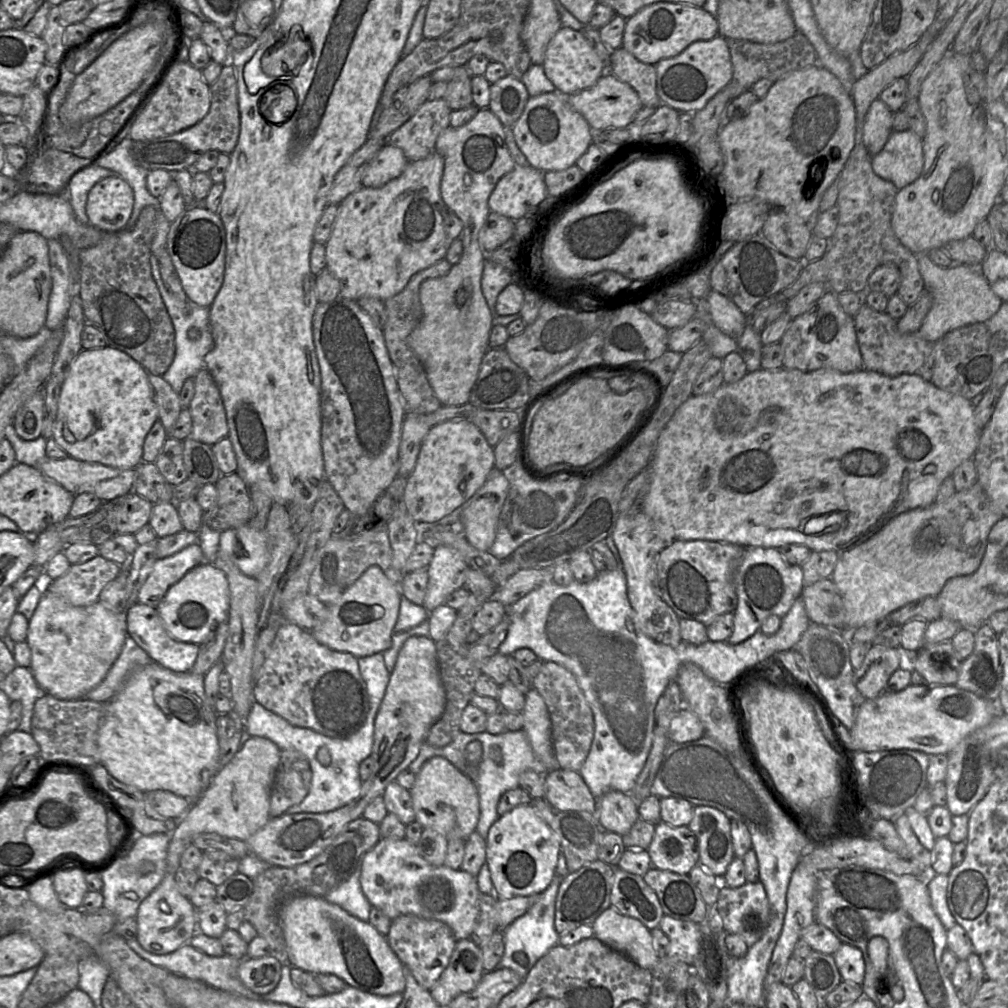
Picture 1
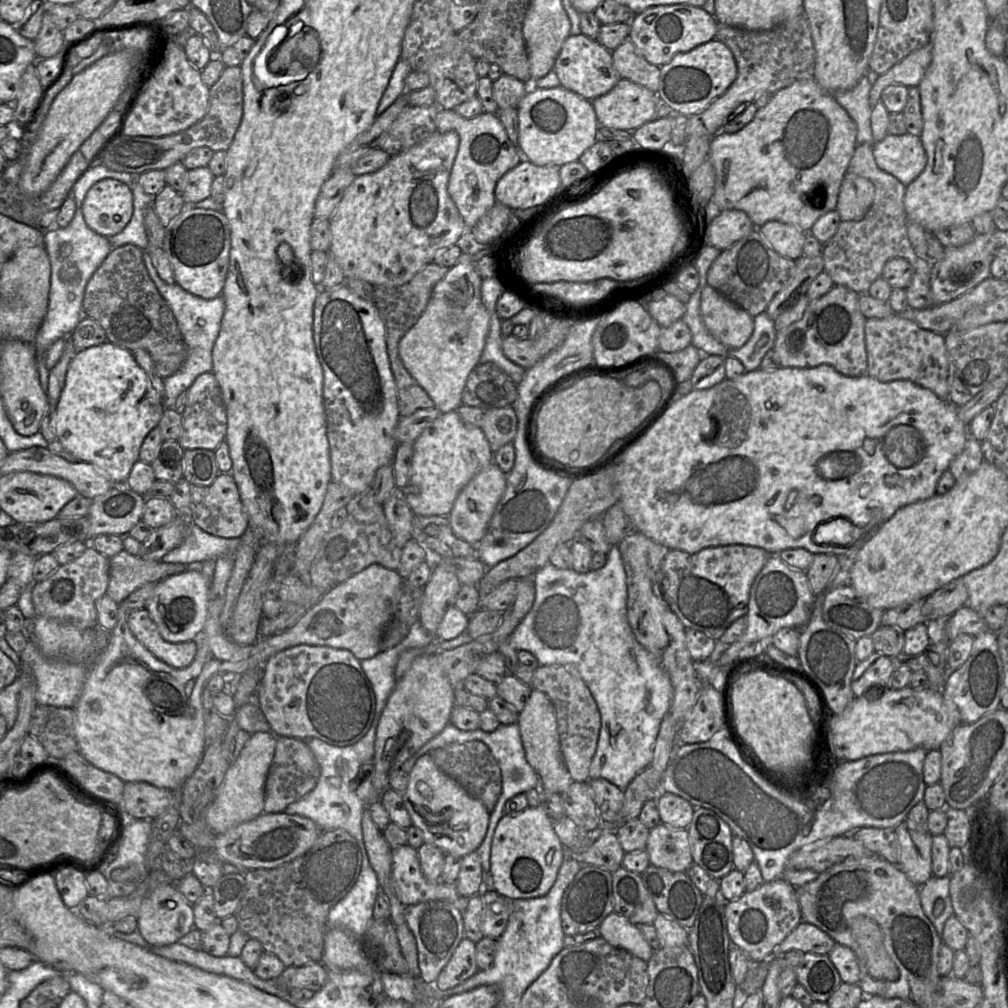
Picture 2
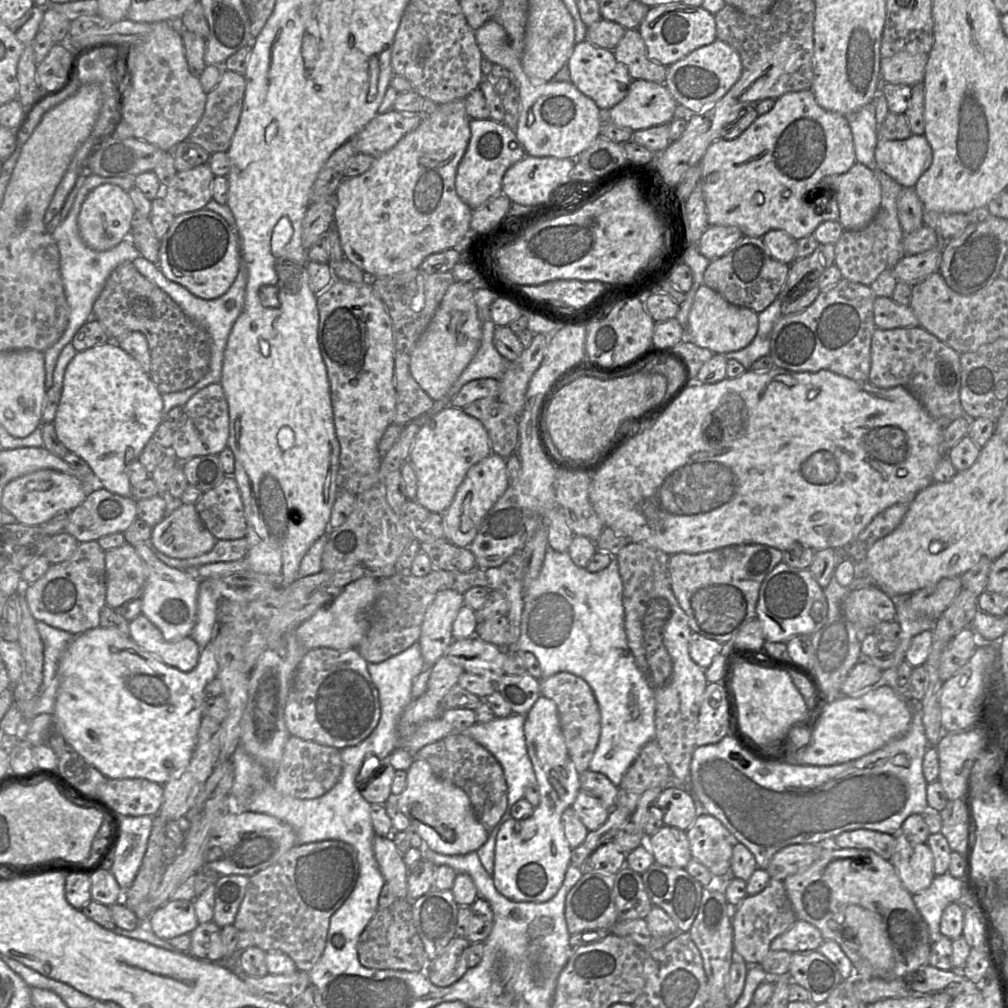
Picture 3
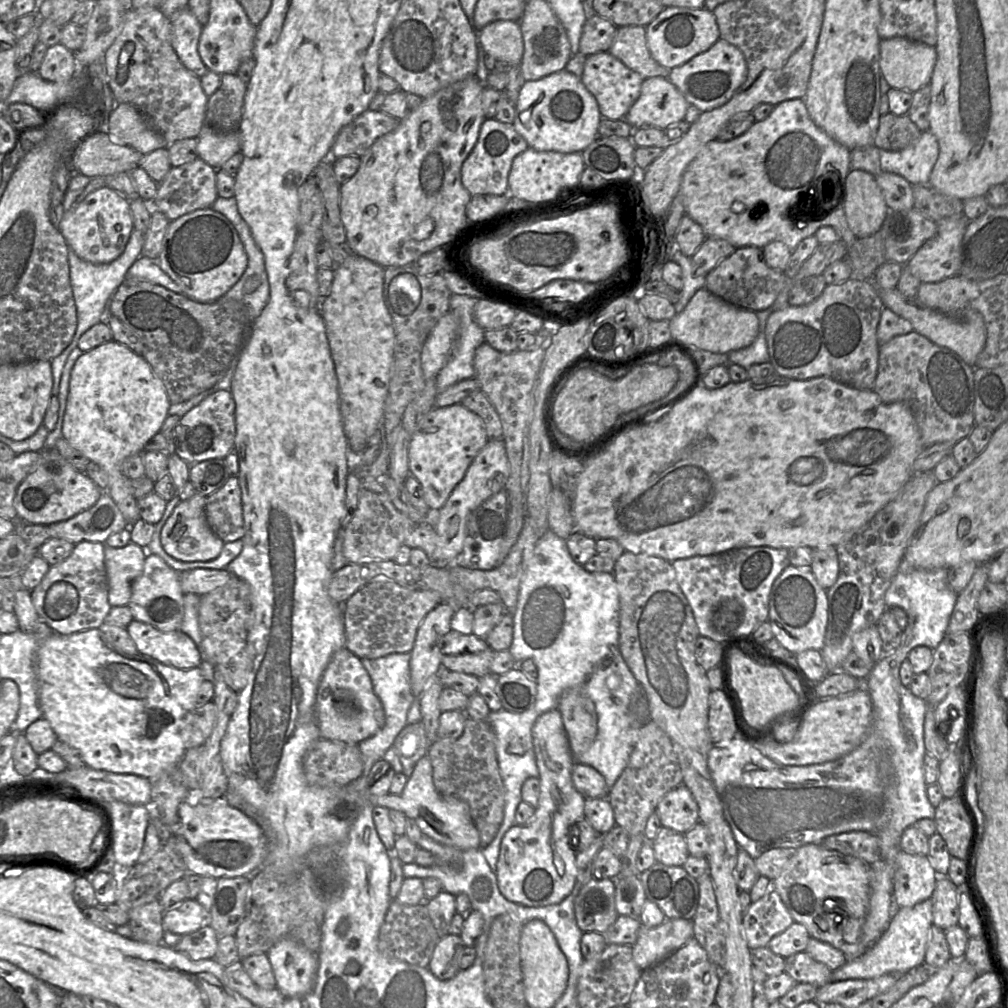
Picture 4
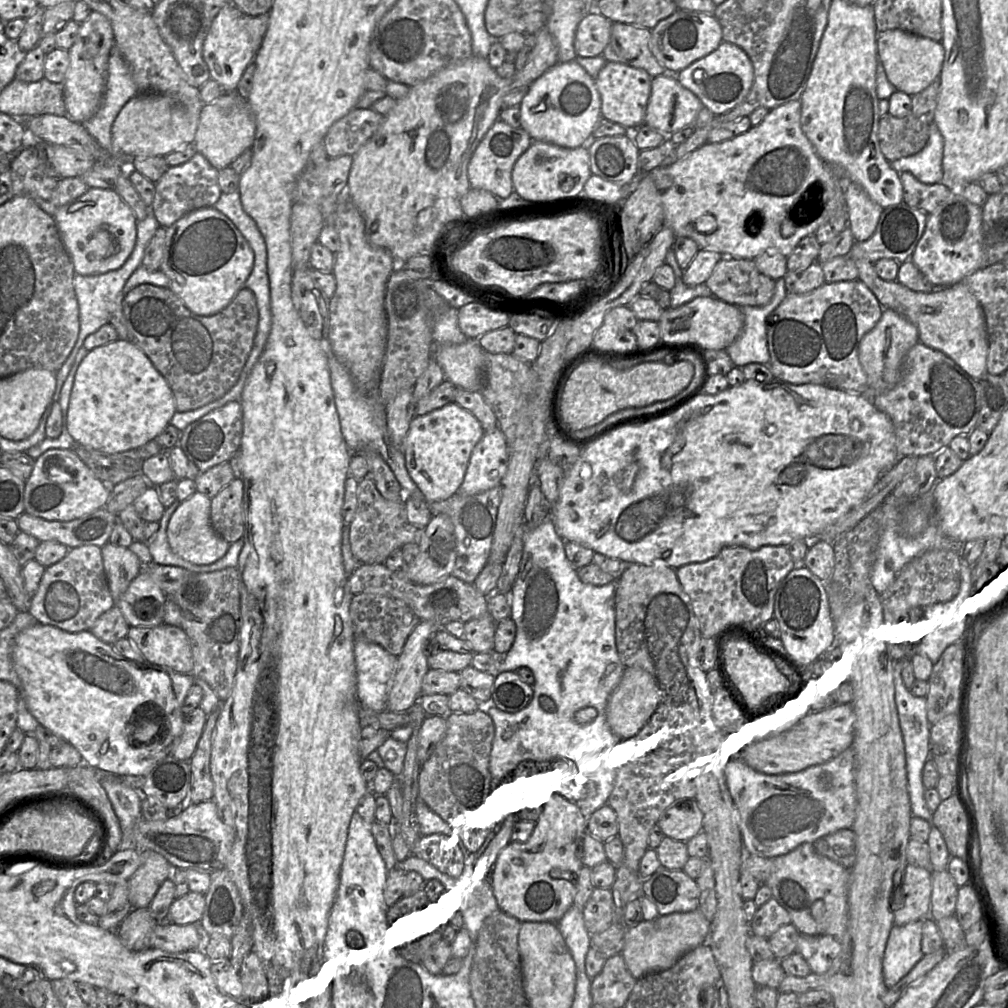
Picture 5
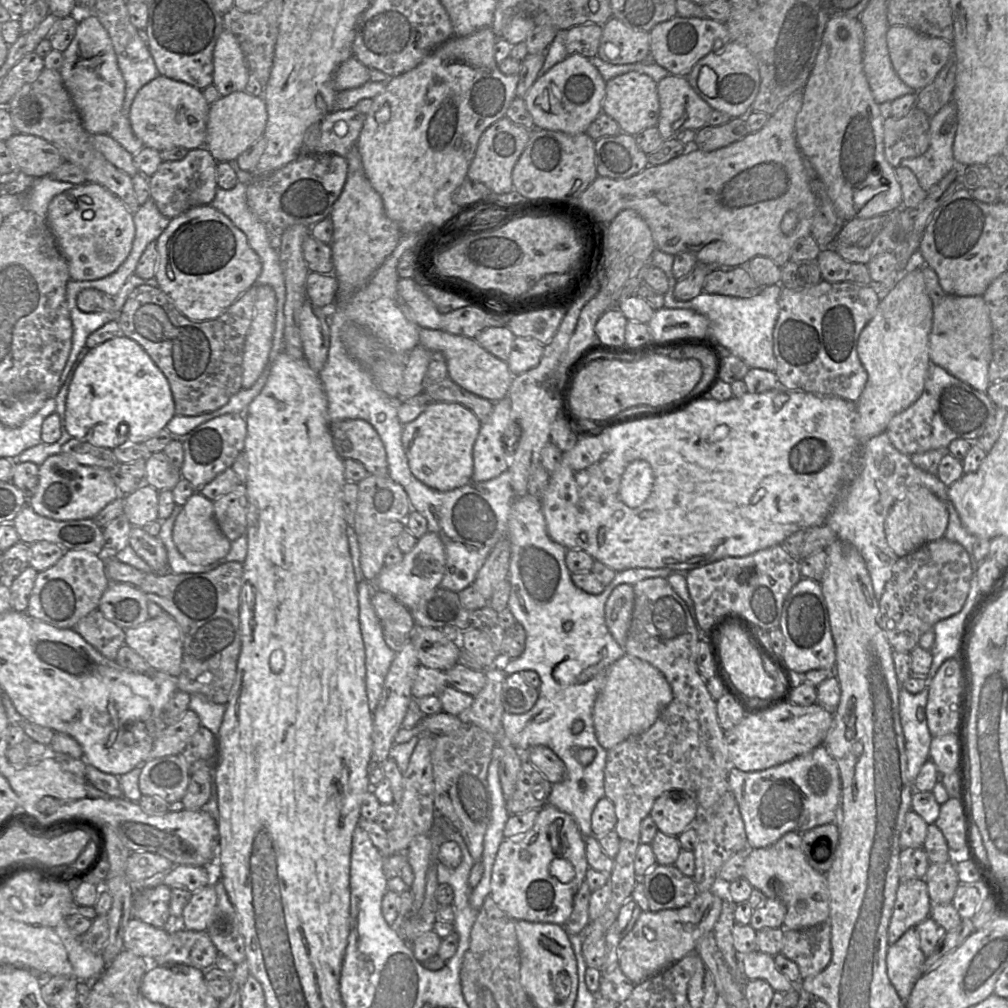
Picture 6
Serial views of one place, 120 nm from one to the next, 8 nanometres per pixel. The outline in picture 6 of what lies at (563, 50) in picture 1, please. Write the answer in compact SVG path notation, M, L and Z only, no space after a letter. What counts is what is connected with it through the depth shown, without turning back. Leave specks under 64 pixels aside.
M635 71L616 76L605 84L602 113L612 118L628 135L636 136L645 129L656 127L660 113L657 83L648 75Z

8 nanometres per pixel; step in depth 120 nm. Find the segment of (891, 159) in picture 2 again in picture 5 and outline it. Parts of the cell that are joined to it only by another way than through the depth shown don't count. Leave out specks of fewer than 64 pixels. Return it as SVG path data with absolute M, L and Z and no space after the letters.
M933 121L929 125L929 140L921 151L889 163L898 173L910 172L922 183L940 183L944 180L943 150L944 139Z

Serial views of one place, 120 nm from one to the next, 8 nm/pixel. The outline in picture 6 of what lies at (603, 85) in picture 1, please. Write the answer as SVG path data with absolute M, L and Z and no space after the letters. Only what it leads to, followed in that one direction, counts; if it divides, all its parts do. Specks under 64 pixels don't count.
M668 75L657 83L660 113L656 128L664 140L684 130L698 131L707 125L713 109L694 91L686 78Z

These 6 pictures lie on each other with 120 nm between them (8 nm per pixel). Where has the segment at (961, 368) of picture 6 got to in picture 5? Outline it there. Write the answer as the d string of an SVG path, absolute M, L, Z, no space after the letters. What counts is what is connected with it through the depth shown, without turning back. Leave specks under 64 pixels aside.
M853 260L858 269L857 279L871 290L883 309L892 309L912 322L918 329L920 342L949 356L977 381L986 376L989 341L985 314L979 301L966 285L958 283L936 287L931 293L917 292L897 280L882 280L870 261Z

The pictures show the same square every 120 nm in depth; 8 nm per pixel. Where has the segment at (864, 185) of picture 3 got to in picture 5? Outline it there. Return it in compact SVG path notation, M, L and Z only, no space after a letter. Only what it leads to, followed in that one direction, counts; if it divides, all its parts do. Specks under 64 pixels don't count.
M846 182L845 201L848 227L856 242L868 240L875 232L883 208L856 183Z

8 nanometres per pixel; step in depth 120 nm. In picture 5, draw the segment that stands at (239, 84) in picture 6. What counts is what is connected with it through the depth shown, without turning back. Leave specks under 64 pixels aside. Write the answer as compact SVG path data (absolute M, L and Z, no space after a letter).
M230 2L220 9L211 23L203 43L202 55L208 66L211 79L216 81L224 92L237 90L237 85L249 64L254 63L268 27L267 13L247 16Z

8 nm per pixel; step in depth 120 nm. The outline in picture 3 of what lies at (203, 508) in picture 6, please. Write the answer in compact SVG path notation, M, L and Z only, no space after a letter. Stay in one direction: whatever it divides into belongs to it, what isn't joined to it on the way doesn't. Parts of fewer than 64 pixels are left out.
M183 504L152 528L150 542L171 558L185 559L203 555L217 539L202 523L195 504Z

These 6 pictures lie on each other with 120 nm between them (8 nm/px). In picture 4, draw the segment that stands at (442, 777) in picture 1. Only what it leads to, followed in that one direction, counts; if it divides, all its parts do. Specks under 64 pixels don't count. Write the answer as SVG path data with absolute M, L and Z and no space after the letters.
M422 756L416 763L404 789L396 795L369 796L367 799L373 806L393 809L415 820L421 832L431 839L459 849L477 849L480 846L480 835L470 814L466 802L456 797L441 795L433 783L432 766L428 756Z

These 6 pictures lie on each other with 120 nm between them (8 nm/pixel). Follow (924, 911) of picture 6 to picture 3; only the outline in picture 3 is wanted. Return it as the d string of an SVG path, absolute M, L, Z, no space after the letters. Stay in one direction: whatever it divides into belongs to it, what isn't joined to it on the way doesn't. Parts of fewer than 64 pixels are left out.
M902 833L895 836L895 847L889 859L896 873L912 895L928 888L935 877L934 857L927 843L913 843Z

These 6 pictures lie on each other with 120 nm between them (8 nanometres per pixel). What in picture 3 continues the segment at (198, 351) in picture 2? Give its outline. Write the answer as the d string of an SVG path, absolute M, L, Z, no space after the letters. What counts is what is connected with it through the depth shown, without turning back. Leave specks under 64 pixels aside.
M140 254L133 260L133 264L143 276L145 276L148 280L155 283L159 288L161 288L164 292L166 292L180 306L183 312L191 320L193 320L198 325L203 327L208 332L211 339L211 361L209 371L207 372L207 374L189 389L186 389L184 391L166 393L162 395L163 413L164 413L163 421L165 421L165 415L167 415L172 408L176 406L184 407L184 405L188 402L188 400L202 388L210 384L220 383L222 376L224 351L226 348L227 340L235 321L241 314L244 307L245 290L248 276L247 268L242 263L241 259L241 266L239 273L235 281L229 288L229 290L225 294L216 299L207 300L193 295L184 286L172 280L169 280L161 272L157 264L152 263L151 261L147 260Z

